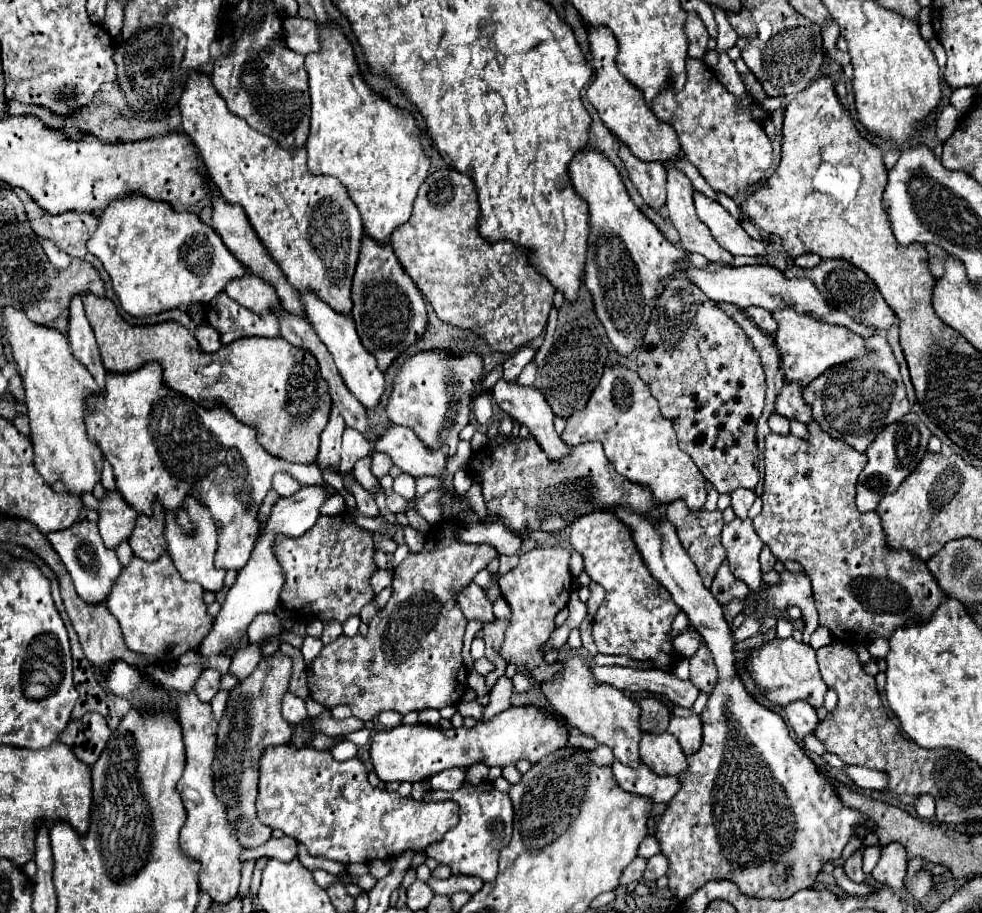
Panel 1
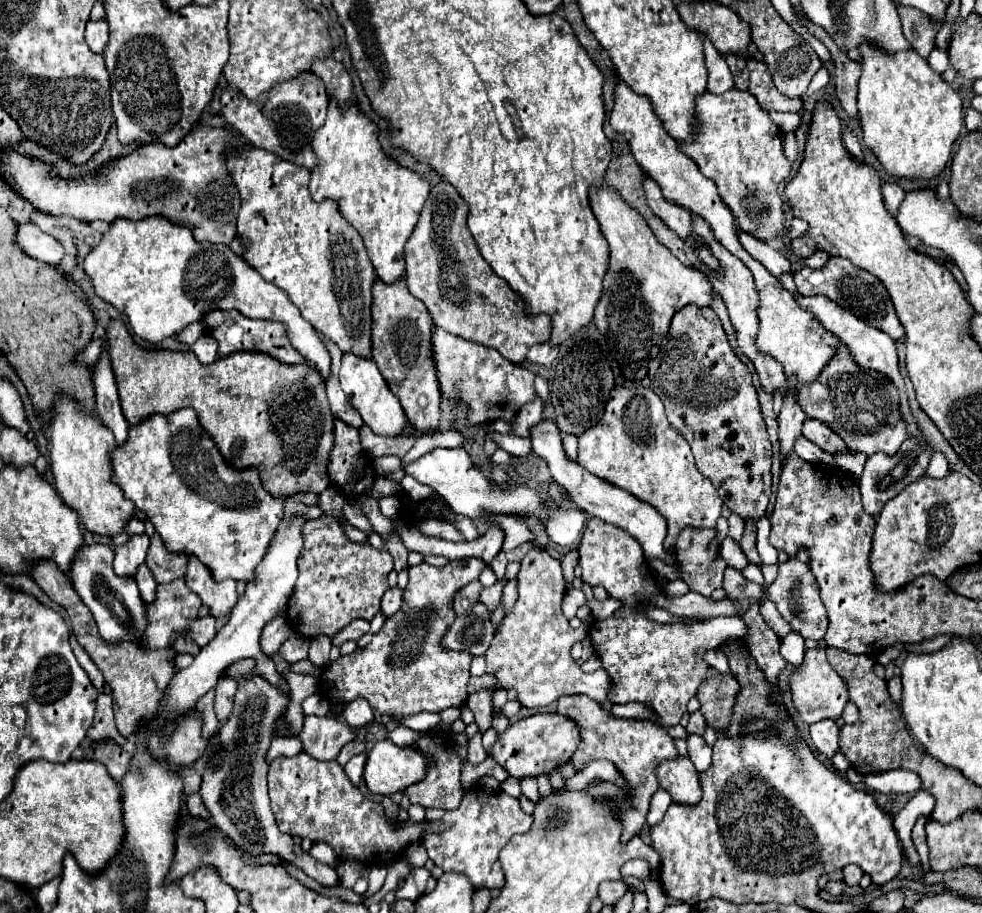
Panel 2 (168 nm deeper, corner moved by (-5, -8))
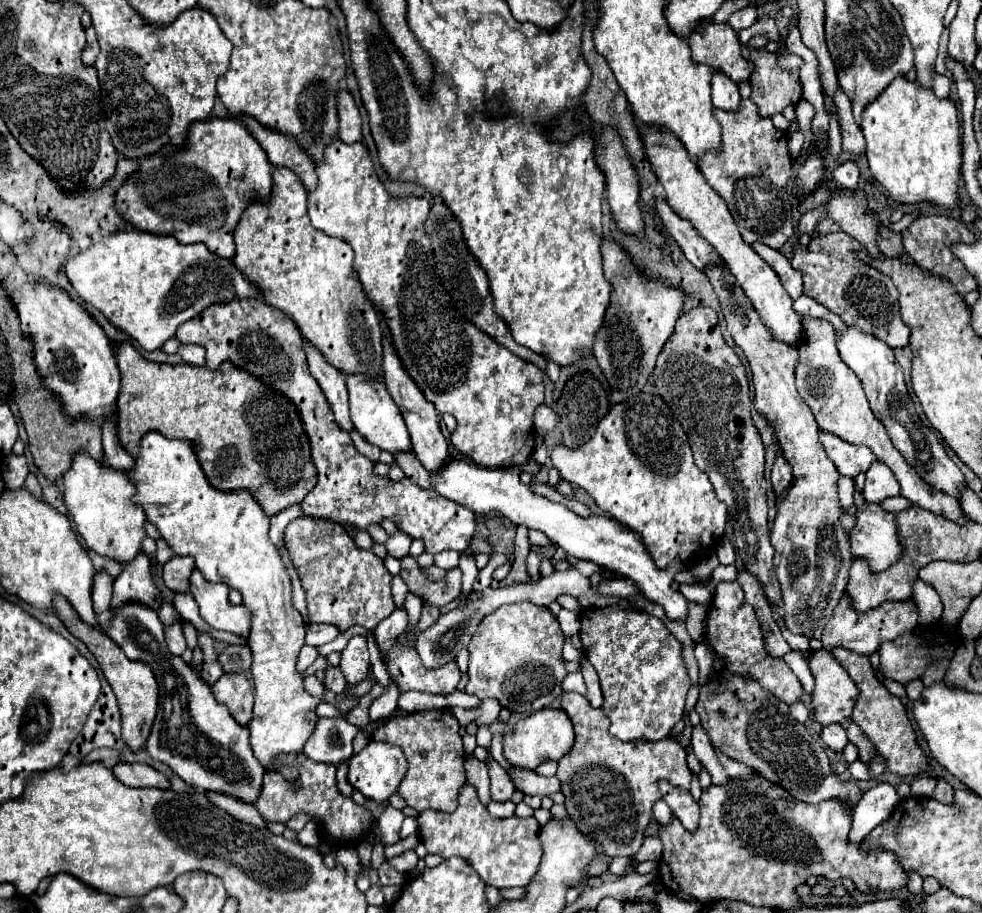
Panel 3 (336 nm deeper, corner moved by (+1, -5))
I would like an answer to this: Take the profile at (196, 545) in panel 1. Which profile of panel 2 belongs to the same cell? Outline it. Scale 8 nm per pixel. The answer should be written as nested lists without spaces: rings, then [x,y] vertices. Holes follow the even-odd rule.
[[[188,557],[188,571],[186,571],[186,585],[202,599],[202,605],[210,609],[212,617],[230,615],[236,601],[236,581],[226,579],[216,583],[204,563],[200,563],[196,557]]]

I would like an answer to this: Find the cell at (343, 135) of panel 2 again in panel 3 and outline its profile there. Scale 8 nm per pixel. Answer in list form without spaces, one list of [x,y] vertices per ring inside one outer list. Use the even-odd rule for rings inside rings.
[[[338,136],[324,148],[324,160],[316,164],[318,186],[308,192],[308,214],[312,226],[328,236],[340,236],[354,248],[354,268],[364,286],[366,296],[374,302],[380,314],[388,318],[394,348],[416,380],[424,396],[434,402],[438,412],[448,412],[456,418],[458,428],[452,432],[450,442],[478,466],[508,468],[526,462],[534,452],[534,408],[544,402],[542,370],[524,362],[504,346],[496,344],[488,334],[480,332],[464,320],[452,306],[448,294],[434,274],[434,254],[430,238],[424,234],[424,220],[430,202],[422,196],[396,198],[390,196],[382,180],[376,176],[368,148],[362,142],[344,144]]]

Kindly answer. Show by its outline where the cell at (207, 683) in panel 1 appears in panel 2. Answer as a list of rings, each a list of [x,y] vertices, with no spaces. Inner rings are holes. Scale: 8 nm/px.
[[[226,677],[220,679],[216,685],[216,701],[214,701],[214,709],[216,709],[216,717],[220,719],[220,723],[226,723],[228,717],[232,715],[234,709],[234,695],[236,695],[236,681]]]

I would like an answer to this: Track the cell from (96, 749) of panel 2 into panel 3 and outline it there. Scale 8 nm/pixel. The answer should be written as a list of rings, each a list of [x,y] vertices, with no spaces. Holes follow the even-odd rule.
[[[118,762],[112,766],[112,772],[122,784],[126,784],[130,788],[144,788],[144,786],[154,786],[154,788],[162,788],[162,790],[170,788],[170,782],[166,780],[166,776],[146,764]]]

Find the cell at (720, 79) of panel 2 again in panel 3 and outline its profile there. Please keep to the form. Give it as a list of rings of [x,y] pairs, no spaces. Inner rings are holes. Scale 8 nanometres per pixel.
[[[722,72],[712,74],[712,104],[722,110],[736,110],[740,102],[738,86],[734,80],[728,80]]]

